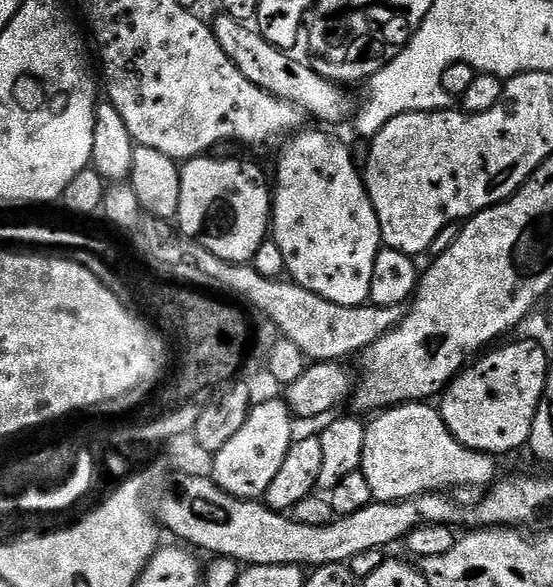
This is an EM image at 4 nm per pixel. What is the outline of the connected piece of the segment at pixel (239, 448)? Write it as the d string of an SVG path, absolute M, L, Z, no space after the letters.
M281 397L269 400L268 403L259 406L251 405L250 415L244 428L240 428L240 432L236 432L236 436L232 436L232 440L228 440L228 444L224 444L224 448L220 448L220 452L213 455L214 471L212 471L212 477L216 485L224 492L237 498L261 499L266 493L268 484L272 484L277 470L284 465L284 456L288 456L288 448L296 437L294 425L296 422L291 415L290 407Z

